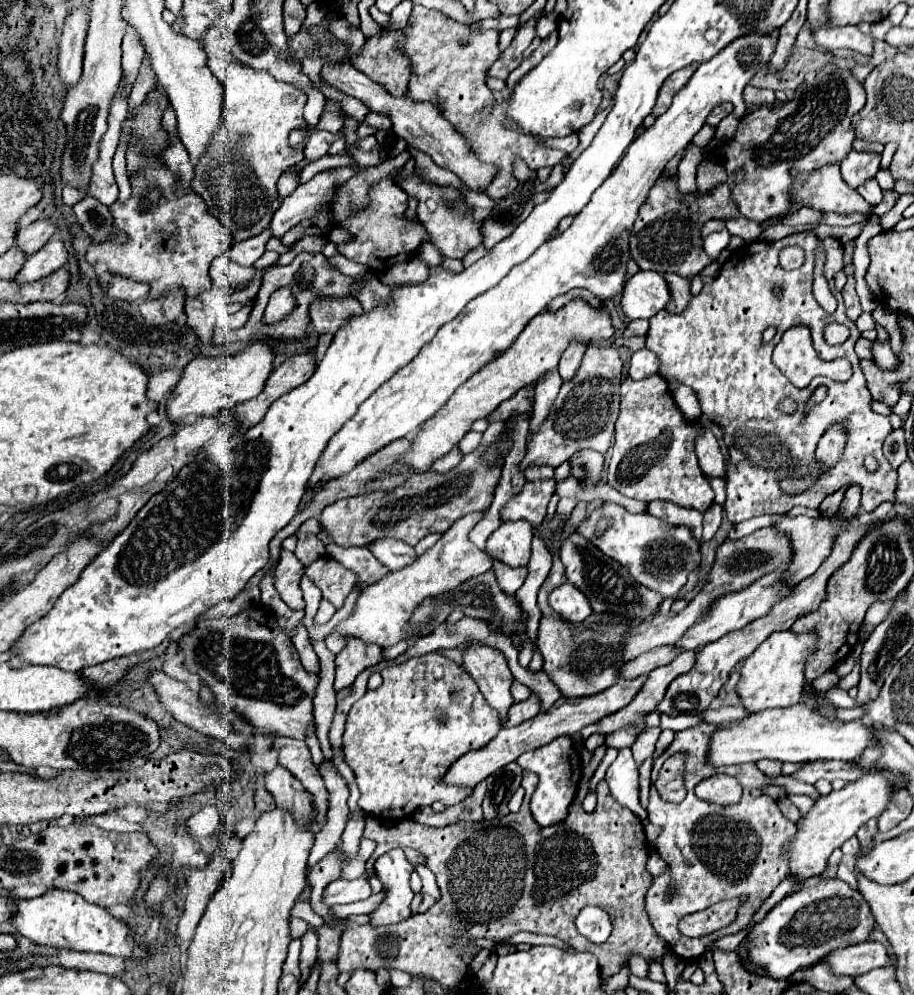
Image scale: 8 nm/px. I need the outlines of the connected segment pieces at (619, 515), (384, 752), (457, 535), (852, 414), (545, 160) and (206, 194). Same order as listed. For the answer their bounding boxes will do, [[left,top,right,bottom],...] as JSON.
[[577,503,701,597],[343,653,497,821],[337,511,491,649],[647,231,897,525],[405,5,565,201],[193,25,307,241]]

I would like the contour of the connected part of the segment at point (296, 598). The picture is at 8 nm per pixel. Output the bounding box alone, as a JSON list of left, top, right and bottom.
[275,549,305,611]

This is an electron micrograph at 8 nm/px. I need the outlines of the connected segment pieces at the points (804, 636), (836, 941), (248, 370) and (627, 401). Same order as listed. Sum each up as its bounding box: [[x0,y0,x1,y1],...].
[[737,631,817,711],[749,877,875,979],[167,341,273,425],[607,375,715,513]]

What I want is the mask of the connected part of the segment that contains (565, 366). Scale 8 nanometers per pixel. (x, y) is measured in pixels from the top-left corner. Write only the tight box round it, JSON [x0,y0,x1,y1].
[559,343,585,381]

